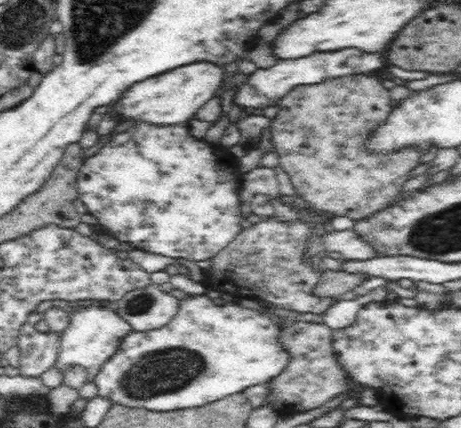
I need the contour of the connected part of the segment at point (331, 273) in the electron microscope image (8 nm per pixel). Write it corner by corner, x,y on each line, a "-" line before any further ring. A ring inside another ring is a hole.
326,270
321,276
319,283
314,287
312,296
321,299
322,297
336,297
347,293
361,285
367,277
366,273
349,273
348,271

